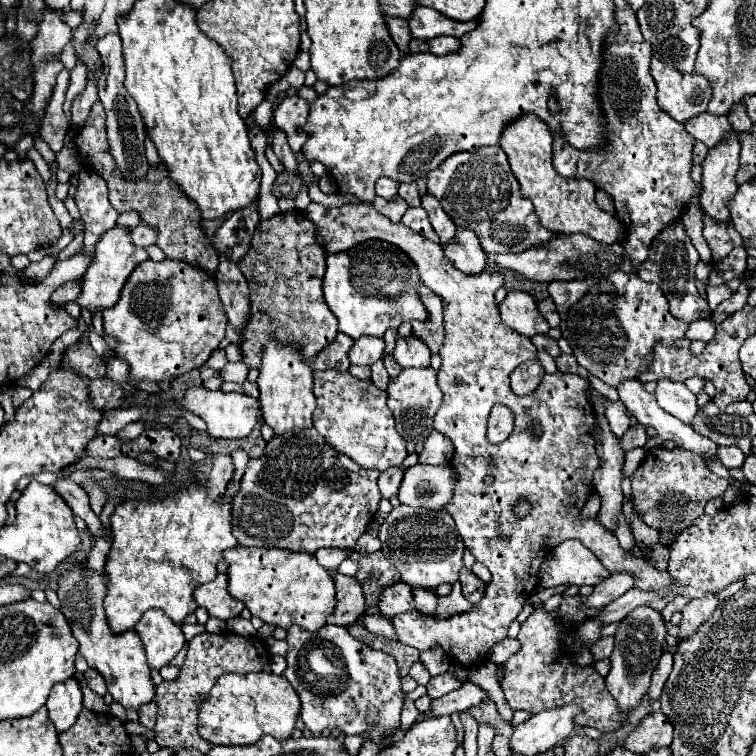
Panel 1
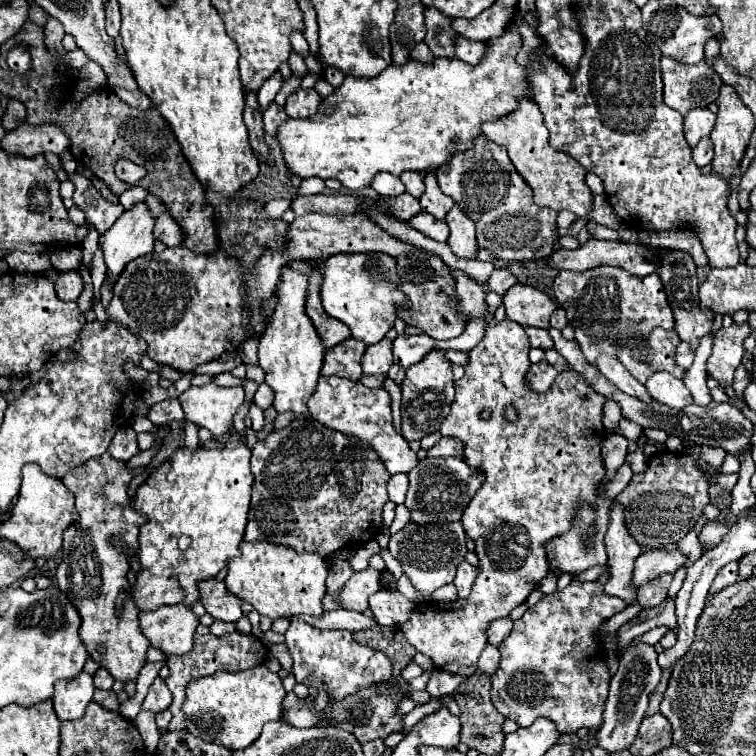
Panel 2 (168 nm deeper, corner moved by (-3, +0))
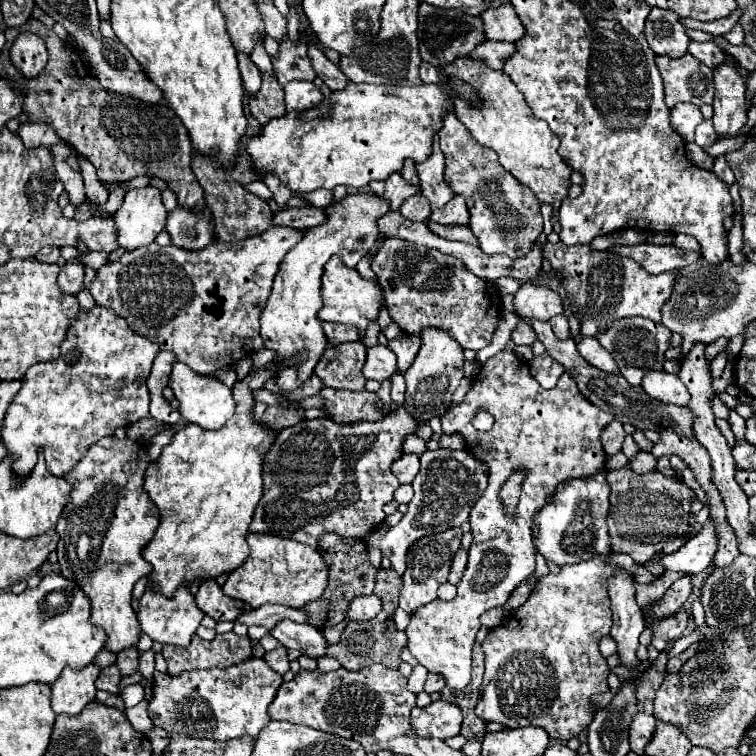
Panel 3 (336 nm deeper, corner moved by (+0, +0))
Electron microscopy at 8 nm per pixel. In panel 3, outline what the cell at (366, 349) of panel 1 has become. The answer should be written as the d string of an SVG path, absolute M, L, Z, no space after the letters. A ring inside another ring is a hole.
M373 346L367 350L367 362L363 366L363 376L367 380L383 382L391 378L397 372L397 360L395 354L387 346Z

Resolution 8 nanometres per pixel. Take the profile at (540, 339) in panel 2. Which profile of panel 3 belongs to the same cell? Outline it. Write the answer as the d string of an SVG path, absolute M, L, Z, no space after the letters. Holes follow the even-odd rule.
M519 322L519 324L515 326L515 330L511 332L511 340L513 340L517 346L521 346L521 344L531 346L537 338L533 336L533 330L529 330L529 324L527 324L527 322Z

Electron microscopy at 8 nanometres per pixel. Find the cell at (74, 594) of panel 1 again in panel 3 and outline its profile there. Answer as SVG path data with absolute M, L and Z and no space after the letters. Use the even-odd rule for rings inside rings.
M125 438L123 448L103 448L103 444L99 442L95 448L89 448L89 452L71 472L63 476L73 484L73 490L71 500L57 522L57 532L61 534L61 540L57 544L61 574L85 590L93 606L91 620L107 632L105 648L115 654L137 644L141 634L139 620L131 608L131 590L139 578L149 576L151 572L151 564L143 560L141 550L145 548L145 544L149 544L159 526L159 510L149 500L147 492L141 488L145 482L145 468L149 466L149 462L149 452L141 442L137 444Z

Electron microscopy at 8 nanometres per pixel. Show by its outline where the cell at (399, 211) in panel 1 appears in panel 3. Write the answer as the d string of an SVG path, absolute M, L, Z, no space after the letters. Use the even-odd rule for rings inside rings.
M411 196L401 206L401 216L413 222L425 222L429 214L431 214L431 206L429 200L425 200L425 196Z

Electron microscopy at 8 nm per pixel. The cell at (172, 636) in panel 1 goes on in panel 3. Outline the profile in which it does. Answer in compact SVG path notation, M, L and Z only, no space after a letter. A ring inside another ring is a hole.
M151 580L145 586L145 592L139 600L139 612L137 612L137 620L139 620L143 632L147 632L153 640L157 640L161 644L177 644L177 646L185 646L191 642L203 616L205 614L197 608L195 598L189 592L189 586L183 584L181 588L177 588L177 592L171 598L165 598L165 596L153 592Z

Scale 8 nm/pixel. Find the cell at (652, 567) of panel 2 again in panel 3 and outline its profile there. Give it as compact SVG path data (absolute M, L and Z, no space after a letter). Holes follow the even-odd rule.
M709 518L685 546L681 546L673 554L665 554L661 558L661 564L665 566L665 570L681 570L697 574L713 562L715 552L717 552L717 528Z

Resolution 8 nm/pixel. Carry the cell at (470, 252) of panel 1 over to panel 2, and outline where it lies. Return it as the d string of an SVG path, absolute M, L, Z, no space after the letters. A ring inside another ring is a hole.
M454 206L446 216L446 224L450 228L450 236L446 244L452 248L452 252L458 258L474 260L478 254L478 242L472 220L468 220L468 216L464 216L464 212L460 212L460 208Z

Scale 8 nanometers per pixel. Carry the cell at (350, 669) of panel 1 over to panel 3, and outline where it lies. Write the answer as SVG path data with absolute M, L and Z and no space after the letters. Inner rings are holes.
M291 620L277 622L269 630L269 634L273 634L273 638L277 638L285 648L299 648L311 658L325 656L325 650L329 646L319 628L311 628L309 624L297 624Z

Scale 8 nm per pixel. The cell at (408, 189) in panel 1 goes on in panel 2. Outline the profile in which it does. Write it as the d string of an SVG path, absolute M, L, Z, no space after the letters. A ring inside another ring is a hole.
M402 172L400 180L406 186L406 192L410 192L414 198L420 198L424 194L422 174L418 174L418 172Z

